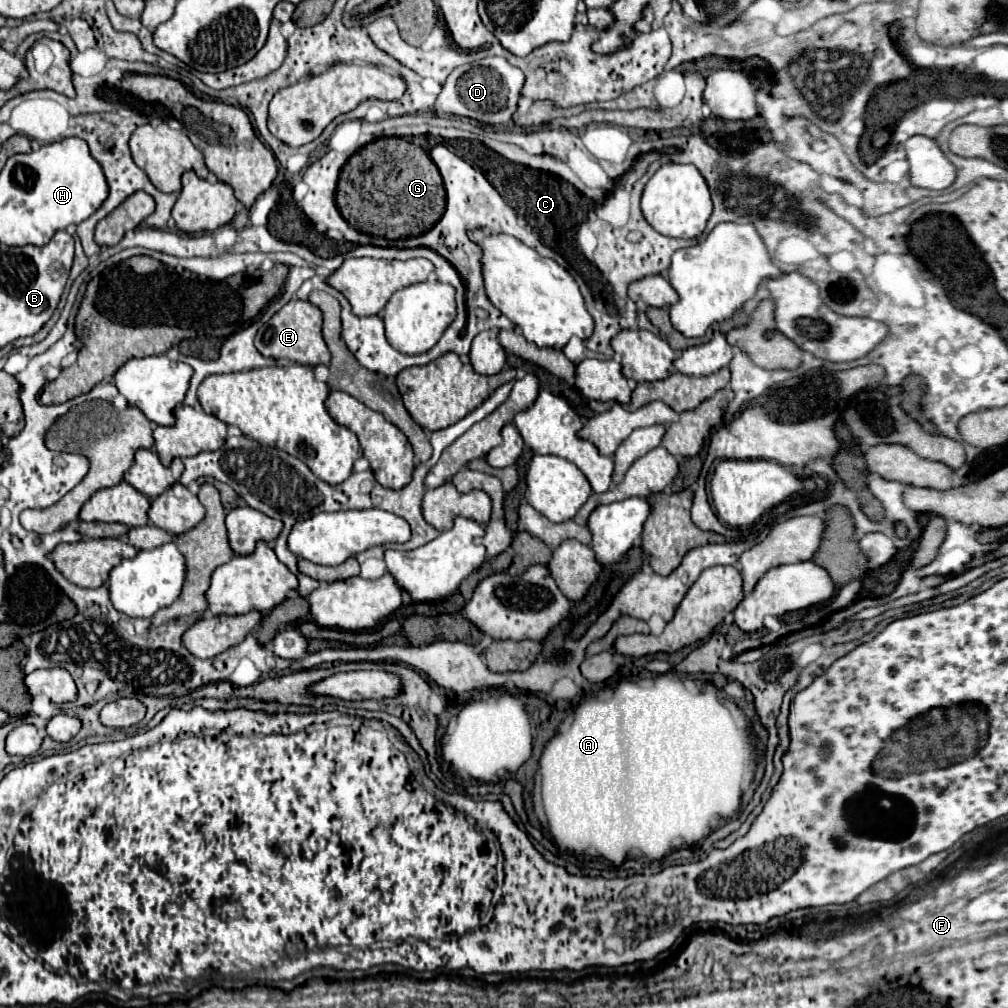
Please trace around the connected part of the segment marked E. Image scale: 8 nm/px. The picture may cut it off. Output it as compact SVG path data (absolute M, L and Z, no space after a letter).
M290 300L278 314L274 314L268 324L264 324L256 334L256 348L270 358L288 358L298 364L318 366L330 364L330 350L322 336L322 310L308 300Z

